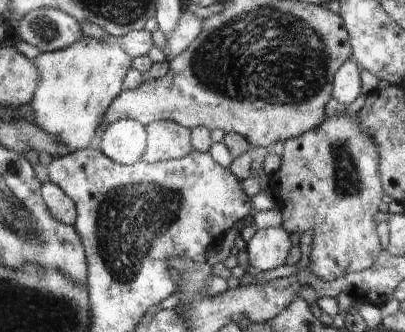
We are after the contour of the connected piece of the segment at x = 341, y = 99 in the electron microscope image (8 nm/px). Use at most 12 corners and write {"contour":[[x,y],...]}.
{"contour":[[344,62],[331,97],[345,107],[362,93],[360,67]]}

